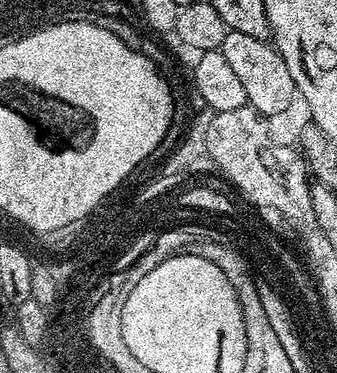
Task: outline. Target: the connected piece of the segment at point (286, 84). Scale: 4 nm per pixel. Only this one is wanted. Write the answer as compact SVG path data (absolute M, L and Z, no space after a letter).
M230 30L218 50L242 82L248 99L247 107L255 112L277 118L291 106L292 99L297 99L296 83L294 78L290 78L290 69L286 66L282 54L268 40L250 38L250 34L238 34Z

